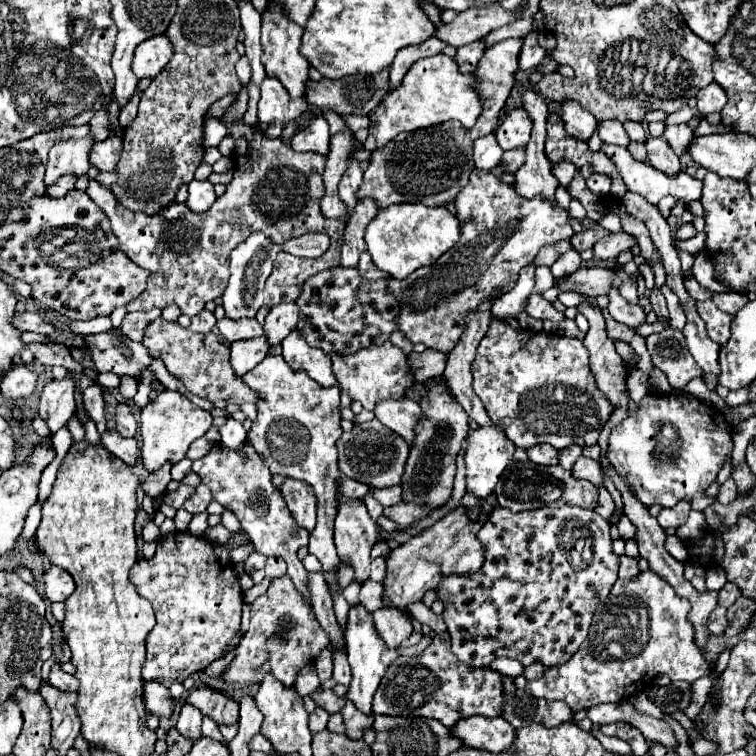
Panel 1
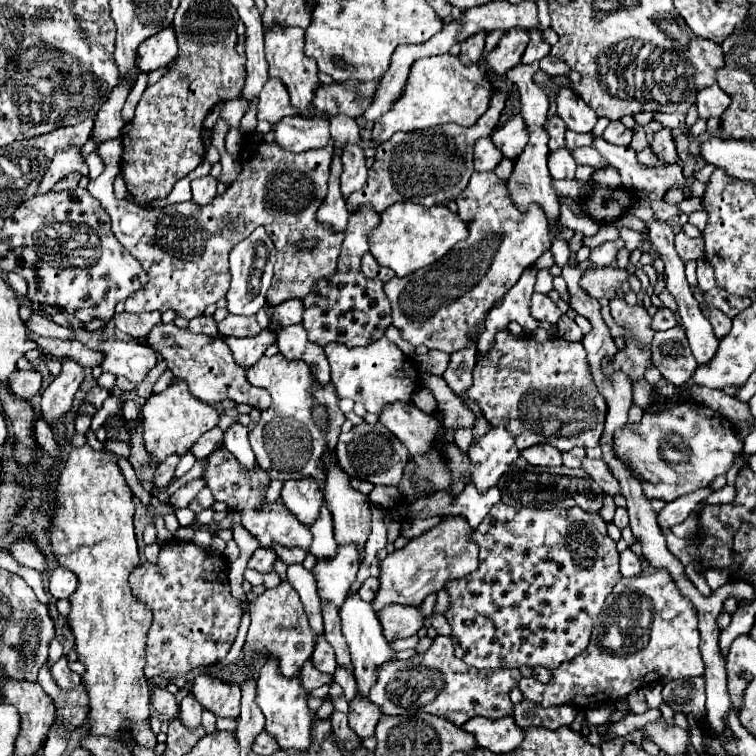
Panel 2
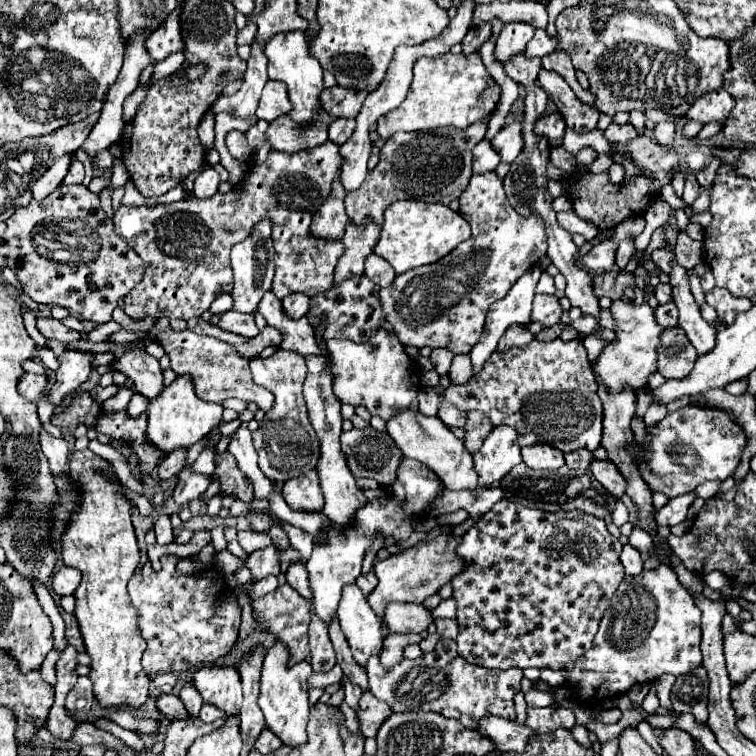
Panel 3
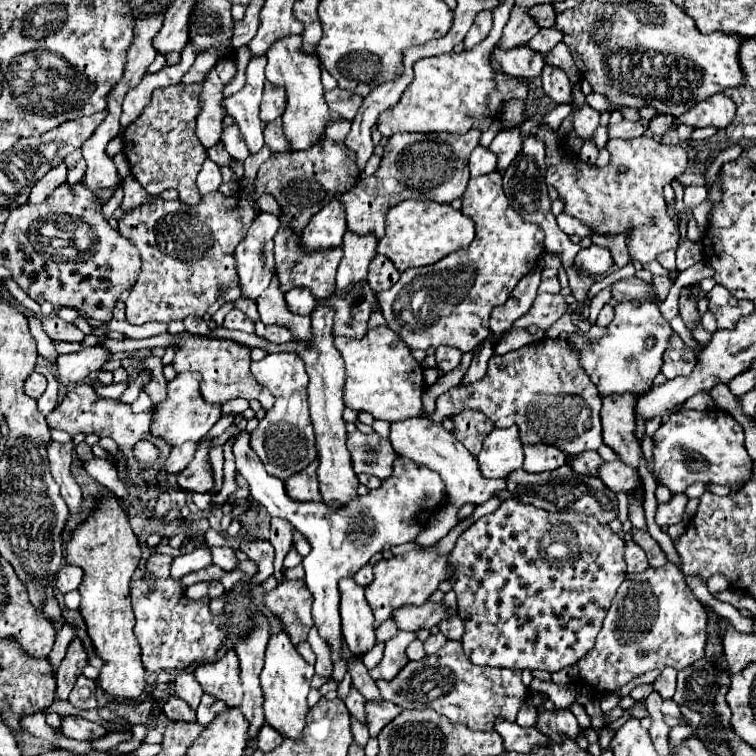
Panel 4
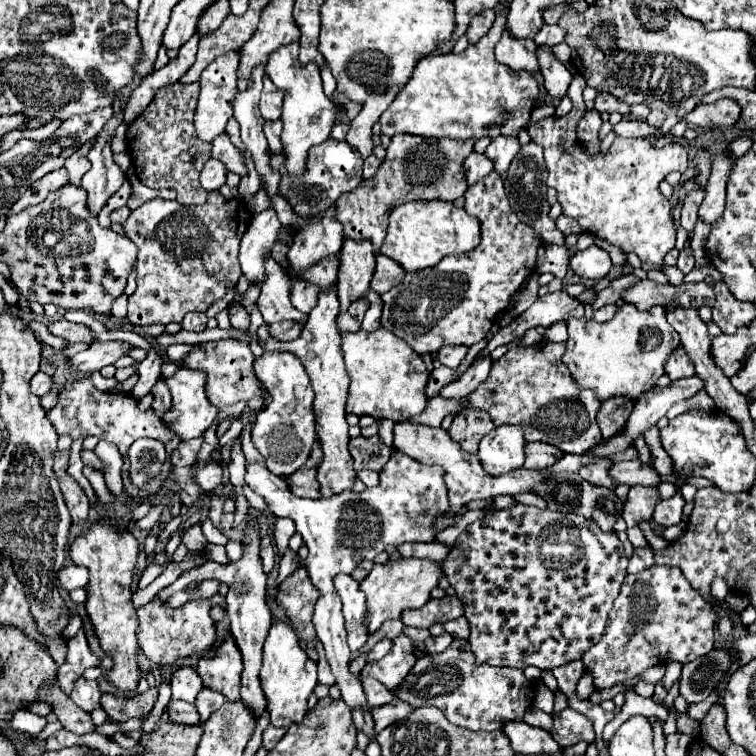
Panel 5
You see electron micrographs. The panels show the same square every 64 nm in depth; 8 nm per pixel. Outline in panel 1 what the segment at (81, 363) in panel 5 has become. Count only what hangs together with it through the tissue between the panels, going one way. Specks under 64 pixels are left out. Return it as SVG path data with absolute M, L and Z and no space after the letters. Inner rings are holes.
M68 372L62 380L52 380L44 386L44 392L40 396L40 418L48 424L52 434L60 430L74 414L76 400L74 400L74 374Z

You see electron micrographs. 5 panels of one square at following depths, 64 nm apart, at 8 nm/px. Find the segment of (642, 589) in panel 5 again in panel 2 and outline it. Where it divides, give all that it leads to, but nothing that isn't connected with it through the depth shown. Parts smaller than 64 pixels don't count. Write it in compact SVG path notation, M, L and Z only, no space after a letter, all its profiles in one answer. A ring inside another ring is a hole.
M652 568L634 578L622 578L616 584L600 612L588 648L574 660L558 666L552 672L552 682L542 684L536 678L522 678L520 690L526 700L540 706L572 704L588 708L596 702L620 700L632 690L666 676L676 680L704 674L698 644L698 614L694 614L694 604L678 592L666 570Z

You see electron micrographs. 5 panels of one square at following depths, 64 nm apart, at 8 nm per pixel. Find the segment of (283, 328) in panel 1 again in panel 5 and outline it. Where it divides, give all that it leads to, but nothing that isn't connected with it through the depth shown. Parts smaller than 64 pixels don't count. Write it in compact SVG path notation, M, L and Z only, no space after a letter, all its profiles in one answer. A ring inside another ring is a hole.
M296 280L292 284L292 292L290 292L290 300L292 304L304 312L304 314L310 314L310 310L316 306L316 300L318 300L318 286L306 282L306 280Z

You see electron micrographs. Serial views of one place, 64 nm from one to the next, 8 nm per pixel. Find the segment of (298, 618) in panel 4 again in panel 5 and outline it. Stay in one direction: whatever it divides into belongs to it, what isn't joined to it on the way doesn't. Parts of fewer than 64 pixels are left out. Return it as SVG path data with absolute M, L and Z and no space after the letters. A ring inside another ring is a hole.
M304 564L280 584L280 592L276 598L290 616L290 624L296 634L304 642L308 642L308 646L314 646L316 630L312 626L312 610L314 602L318 600L318 590L314 590L314 584L310 582L310 574L306 574Z

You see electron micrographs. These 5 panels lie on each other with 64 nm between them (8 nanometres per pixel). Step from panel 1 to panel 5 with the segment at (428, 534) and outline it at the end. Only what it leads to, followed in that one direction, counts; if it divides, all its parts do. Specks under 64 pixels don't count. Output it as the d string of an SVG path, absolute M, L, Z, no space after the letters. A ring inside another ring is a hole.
M400 558L388 564L374 564L372 572L360 582L362 592L366 594L366 628L368 634L374 634L386 620L400 618L404 610L422 608L430 600L432 588L438 586L442 576L442 566L432 560L418 558Z

